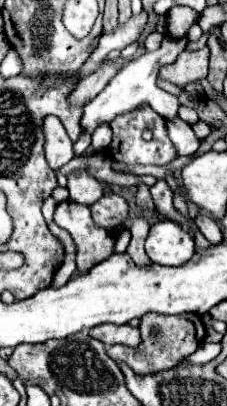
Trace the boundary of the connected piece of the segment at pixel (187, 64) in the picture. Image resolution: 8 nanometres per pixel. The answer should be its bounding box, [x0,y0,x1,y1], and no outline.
[158,46,209,87]

